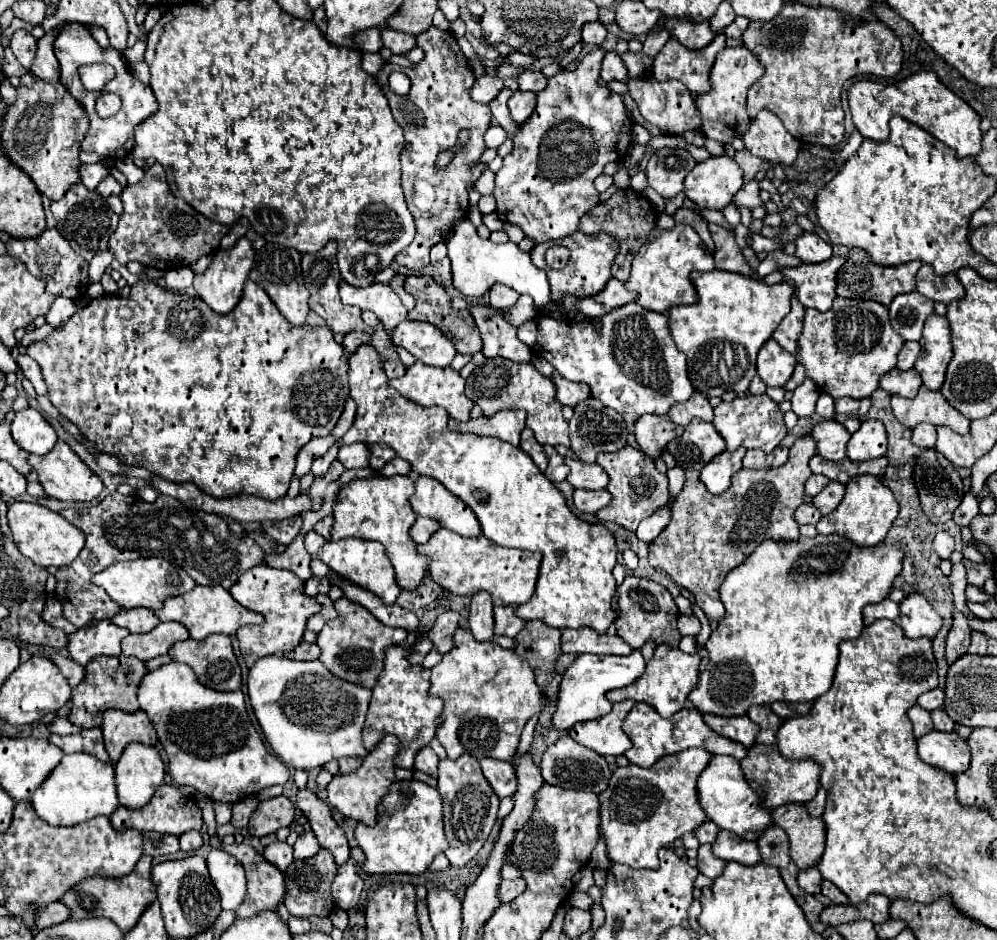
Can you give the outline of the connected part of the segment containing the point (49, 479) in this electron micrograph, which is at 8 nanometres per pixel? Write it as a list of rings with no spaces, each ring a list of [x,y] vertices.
[[[57,441],[57,445],[43,457],[29,455],[29,465],[37,471],[45,493],[53,499],[59,499],[59,501],[85,503],[85,501],[99,497],[99,493],[103,489],[101,479],[79,459],[79,455],[65,441]]]

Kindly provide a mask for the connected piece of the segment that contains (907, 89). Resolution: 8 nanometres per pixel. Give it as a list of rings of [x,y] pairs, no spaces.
[[[921,71],[915,73],[897,85],[883,85],[877,81],[857,81],[849,89],[849,109],[853,115],[855,129],[873,141],[885,141],[889,135],[889,119],[901,115],[903,119],[919,125],[929,131],[941,143],[951,147],[959,159],[975,157],[981,151],[981,117],[955,93],[951,93],[935,73]]]

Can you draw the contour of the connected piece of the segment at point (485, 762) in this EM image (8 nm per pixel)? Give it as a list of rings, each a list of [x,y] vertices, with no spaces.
[[[481,759],[481,769],[485,779],[491,783],[495,795],[499,799],[511,797],[517,789],[517,779],[515,779],[515,769],[509,761],[499,761],[499,759]]]

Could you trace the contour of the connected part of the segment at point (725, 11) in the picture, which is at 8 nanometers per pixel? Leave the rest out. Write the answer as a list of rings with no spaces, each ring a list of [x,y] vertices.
[[[723,1],[723,3],[719,5],[719,9],[717,9],[717,13],[709,19],[709,23],[711,23],[711,29],[713,29],[715,33],[719,33],[719,31],[725,29],[733,19],[735,19],[735,11],[731,9],[729,1]]]

